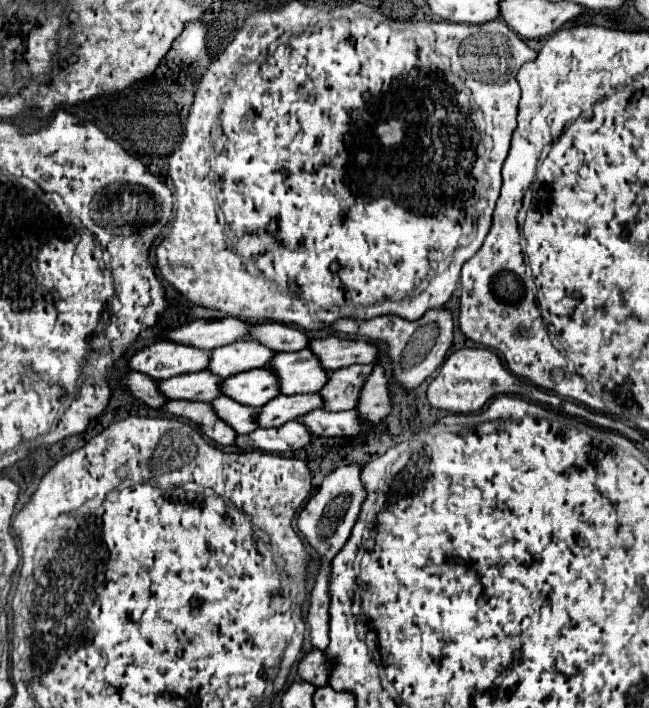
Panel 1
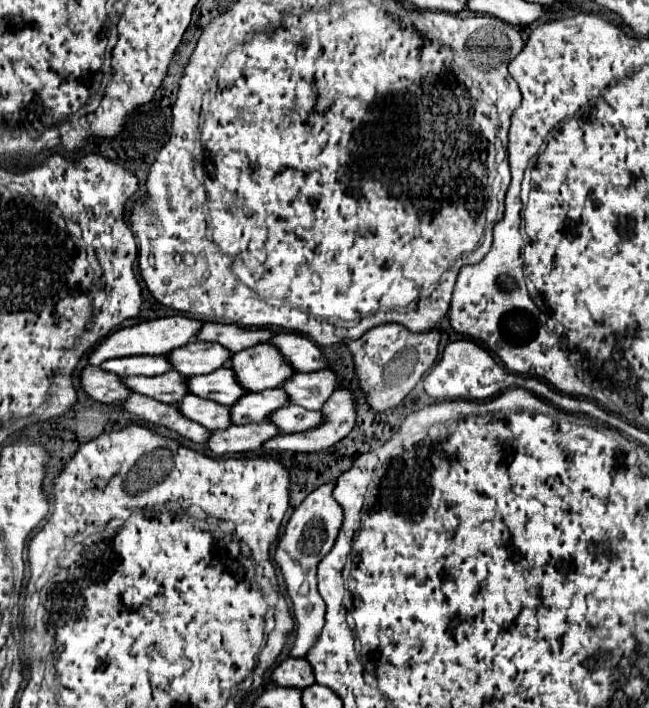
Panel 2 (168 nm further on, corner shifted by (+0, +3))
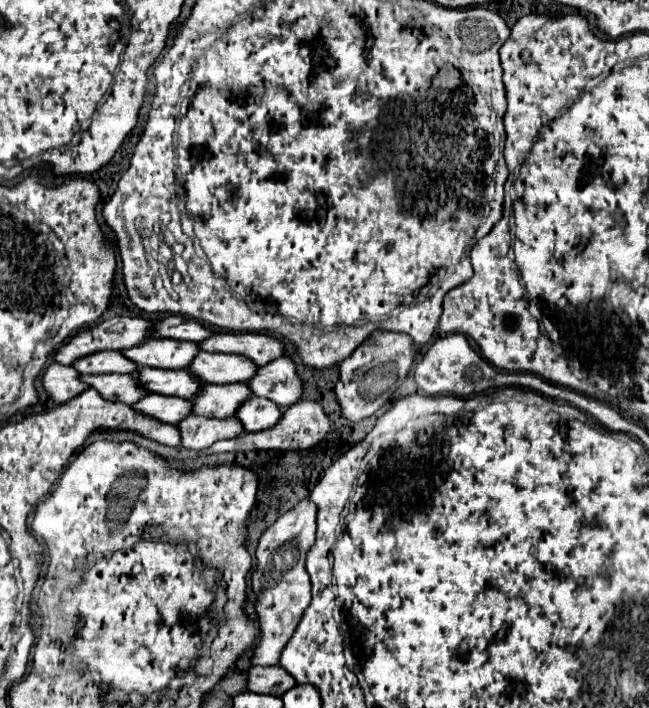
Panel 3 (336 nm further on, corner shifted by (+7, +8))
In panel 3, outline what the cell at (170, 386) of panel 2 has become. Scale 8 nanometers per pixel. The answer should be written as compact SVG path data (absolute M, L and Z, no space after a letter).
M80 374L80 380L110 402L124 402L132 406L134 402L148 394L144 388L140 388L138 380L132 374L96 374L96 376Z

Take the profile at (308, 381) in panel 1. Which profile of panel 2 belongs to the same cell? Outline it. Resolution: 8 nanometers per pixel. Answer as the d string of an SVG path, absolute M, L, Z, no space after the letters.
M261 343L251 349L233 353L231 367L237 373L237 381L247 391L265 391L281 387L287 377L293 377L295 369L271 349L271 345Z

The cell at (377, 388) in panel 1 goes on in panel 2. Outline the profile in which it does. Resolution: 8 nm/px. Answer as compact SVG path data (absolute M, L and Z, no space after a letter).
M351 387L337 389L321 409L325 423L303 433L281 433L265 443L271 451L323 451L351 433L357 421L355 391Z

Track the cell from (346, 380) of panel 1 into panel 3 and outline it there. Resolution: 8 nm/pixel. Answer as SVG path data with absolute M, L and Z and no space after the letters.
M276 358L266 366L260 366L256 376L246 382L252 396L272 400L280 410L292 406L302 396L302 384L296 374L296 366L290 358Z

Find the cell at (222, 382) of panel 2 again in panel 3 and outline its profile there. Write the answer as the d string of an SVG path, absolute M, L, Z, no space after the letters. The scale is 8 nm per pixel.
M140 368L138 380L142 388L148 388L150 394L192 398L200 390L200 380L188 376L188 370L156 370Z

